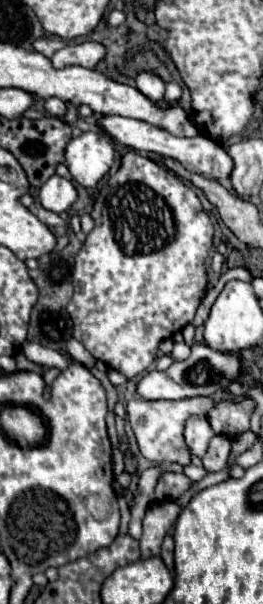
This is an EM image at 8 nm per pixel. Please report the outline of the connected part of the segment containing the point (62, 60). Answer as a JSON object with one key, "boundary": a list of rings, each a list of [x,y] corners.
{"boundary":[[[82,42],[82,44],[70,44],[62,50],[58,50],[50,62],[54,68],[66,68],[66,66],[82,66],[82,68],[94,68],[98,60],[104,56],[104,46],[98,42]]]}

